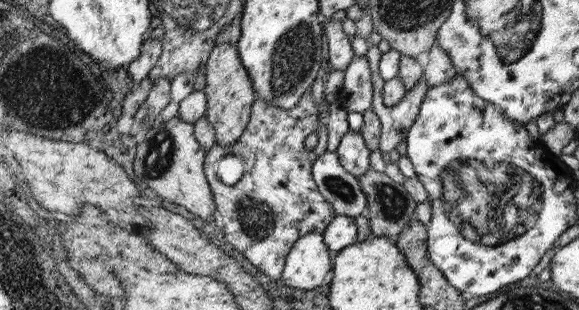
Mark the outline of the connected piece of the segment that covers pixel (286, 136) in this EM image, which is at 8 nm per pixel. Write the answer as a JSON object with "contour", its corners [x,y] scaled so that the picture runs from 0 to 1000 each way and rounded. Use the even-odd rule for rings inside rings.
{"contour":[[[532,290],[523,297],[515,329],[497,355],[485,355],[485,348],[472,345],[454,323],[440,319],[434,342],[430,390],[413,448],[394,471],[383,471],[371,458],[354,487],[349,548],[364,616],[371,677],[383,703],[387,771],[401,803],[418,819],[432,852],[466,897],[482,897],[492,858],[494,823],[518,761],[535,745],[556,752],[580,694],[566,665],[566,652],[553,632],[553,623],[546,619],[542,581],[535,568],[535,542],[544,510],[563,487],[563,468],[565,426],[556,403],[549,400],[547,342],[535,290]],[[542,426],[547,429],[547,465],[537,484],[528,484],[525,445]],[[389,497],[415,506],[420,526],[418,568],[401,600],[380,594],[370,561],[373,516],[387,510]]]}

